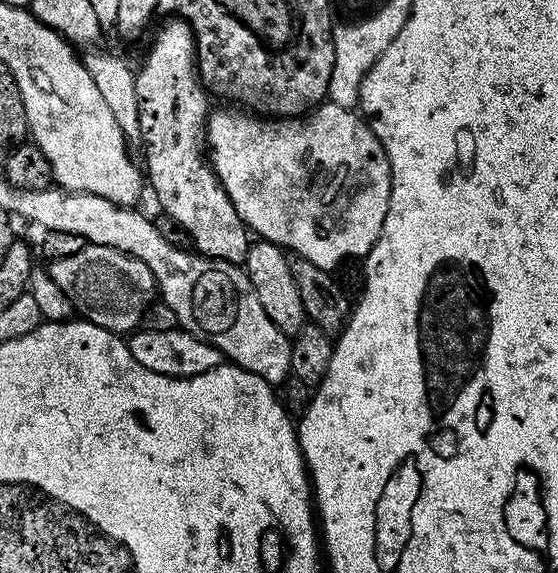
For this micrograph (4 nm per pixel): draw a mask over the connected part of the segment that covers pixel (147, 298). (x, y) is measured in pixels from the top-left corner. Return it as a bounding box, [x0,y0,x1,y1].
[47,243,157,334]

